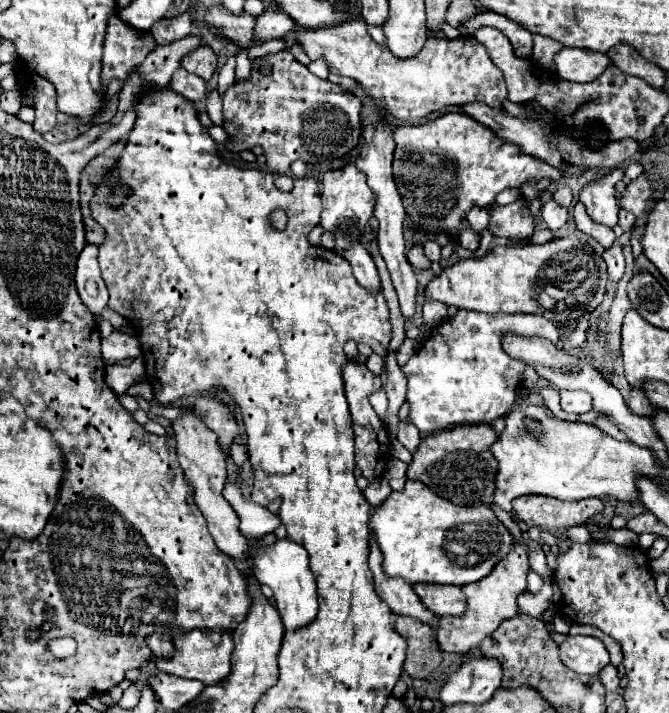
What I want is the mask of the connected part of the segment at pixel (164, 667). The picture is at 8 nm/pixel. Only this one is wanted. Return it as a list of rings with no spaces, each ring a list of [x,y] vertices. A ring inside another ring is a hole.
[[[199,628],[183,632],[179,636],[173,638],[175,644],[175,656],[173,660],[157,660],[157,668],[161,672],[179,676],[179,678],[193,678],[193,680],[201,680],[205,684],[217,684],[223,678],[229,676],[231,672],[231,654],[233,654],[233,636],[231,632],[221,632],[221,642],[219,646],[211,642],[211,636],[201,632]]]

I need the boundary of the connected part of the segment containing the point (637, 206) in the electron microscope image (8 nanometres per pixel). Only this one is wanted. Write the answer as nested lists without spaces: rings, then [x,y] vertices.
[[[641,174],[639,178],[631,180],[621,198],[619,198],[619,206],[623,210],[629,210],[633,212],[635,216],[645,216],[647,214],[647,208],[653,200],[653,190],[651,190],[651,180],[647,178],[647,174]]]

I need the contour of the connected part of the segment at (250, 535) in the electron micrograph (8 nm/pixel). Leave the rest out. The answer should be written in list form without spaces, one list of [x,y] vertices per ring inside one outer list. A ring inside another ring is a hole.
[[[227,484],[223,490],[223,496],[233,506],[233,510],[237,512],[237,516],[241,520],[241,524],[239,524],[241,534],[249,542],[261,538],[263,534],[275,532],[275,528],[281,524],[279,518],[273,512],[269,512],[265,506],[259,506],[251,500],[245,500],[241,496],[241,490],[235,484]]]

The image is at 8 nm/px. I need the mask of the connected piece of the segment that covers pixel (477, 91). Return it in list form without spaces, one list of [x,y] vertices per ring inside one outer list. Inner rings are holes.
[[[359,16],[339,24],[337,28],[305,30],[297,36],[297,42],[303,44],[311,60],[323,56],[333,74],[357,80],[375,104],[381,104],[389,116],[401,122],[417,122],[433,112],[463,108],[471,102],[483,102],[493,110],[503,110],[501,102],[507,100],[501,70],[489,60],[487,48],[471,36],[455,40],[429,36],[417,56],[397,58],[373,42],[365,20]]]

